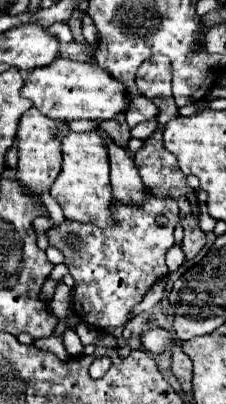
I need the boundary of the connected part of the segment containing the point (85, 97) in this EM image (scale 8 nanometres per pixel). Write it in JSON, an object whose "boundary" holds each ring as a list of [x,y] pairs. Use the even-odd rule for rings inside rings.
{"boundary":[[[65,58],[31,70],[21,92],[45,116],[61,120],[111,120],[117,114],[127,112],[129,106],[127,88],[117,82],[107,70],[103,70],[95,62],[73,62]]]}

